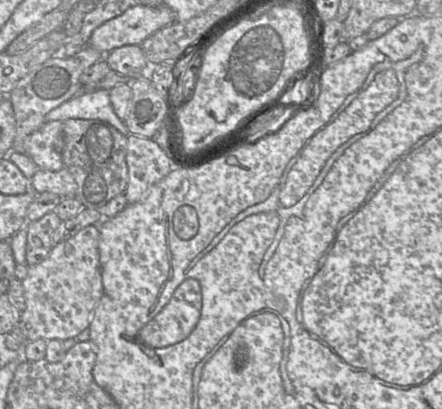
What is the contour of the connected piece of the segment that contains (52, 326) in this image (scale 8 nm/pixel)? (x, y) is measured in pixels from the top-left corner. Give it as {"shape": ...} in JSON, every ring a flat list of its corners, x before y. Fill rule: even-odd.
{"shape":[[89,225,73,237,54,245,42,262,28,267,22,280,26,308,20,316,20,322,26,328,27,342,37,339,66,340,76,337,89,327,92,314,103,293,99,242,98,225]]}

